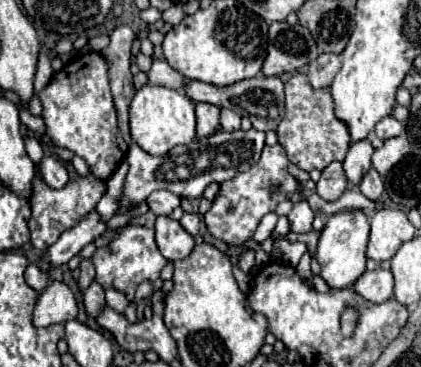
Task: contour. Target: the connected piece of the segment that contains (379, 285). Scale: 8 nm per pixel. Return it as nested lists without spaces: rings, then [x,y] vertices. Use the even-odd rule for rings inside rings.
[[[378,268],[372,272],[364,272],[356,284],[354,290],[372,304],[382,304],[392,298],[394,294],[394,276],[390,270]]]

